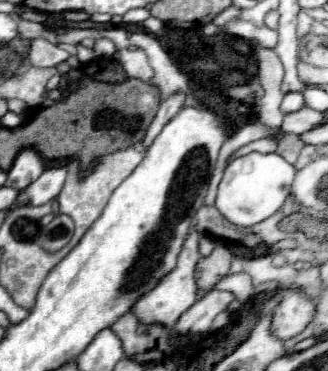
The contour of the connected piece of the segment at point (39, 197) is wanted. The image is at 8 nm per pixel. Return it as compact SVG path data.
M52 167L46 169L24 193L20 193L18 205L30 203L30 205L42 205L48 203L50 199L54 199L66 179L66 167Z

